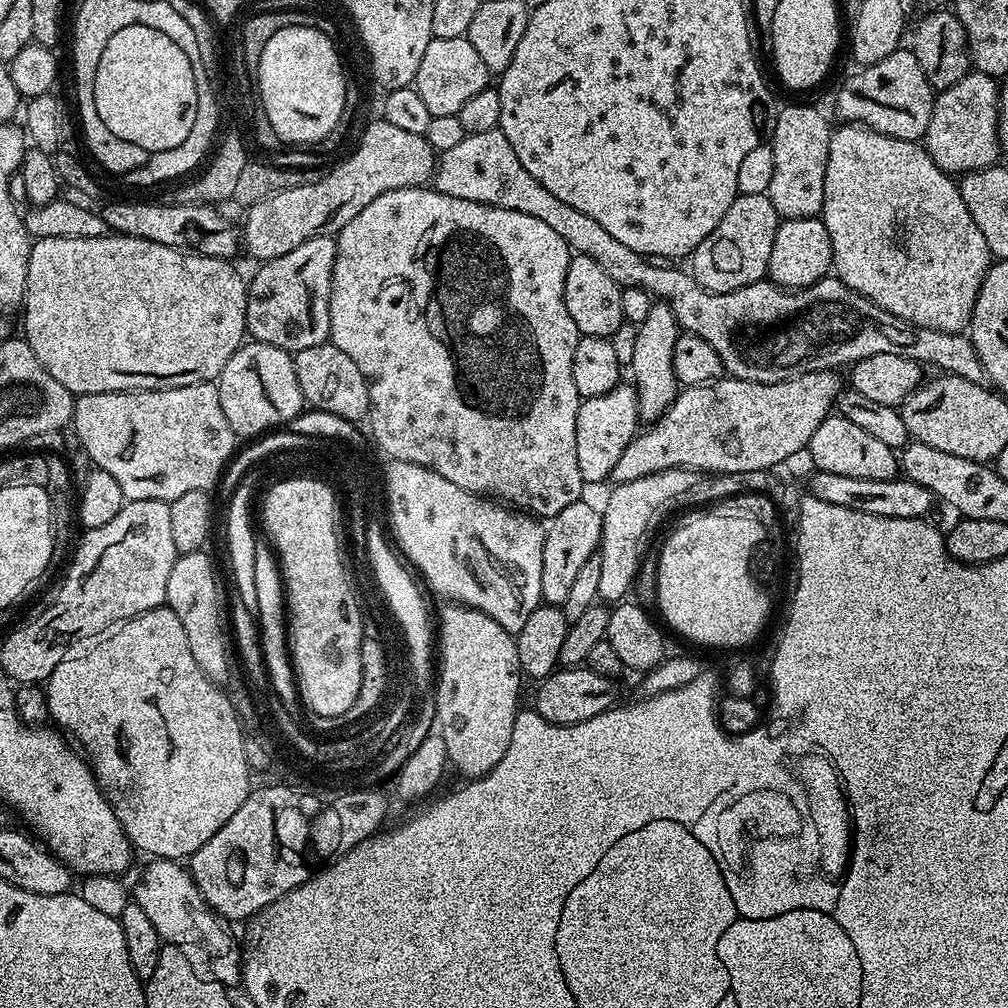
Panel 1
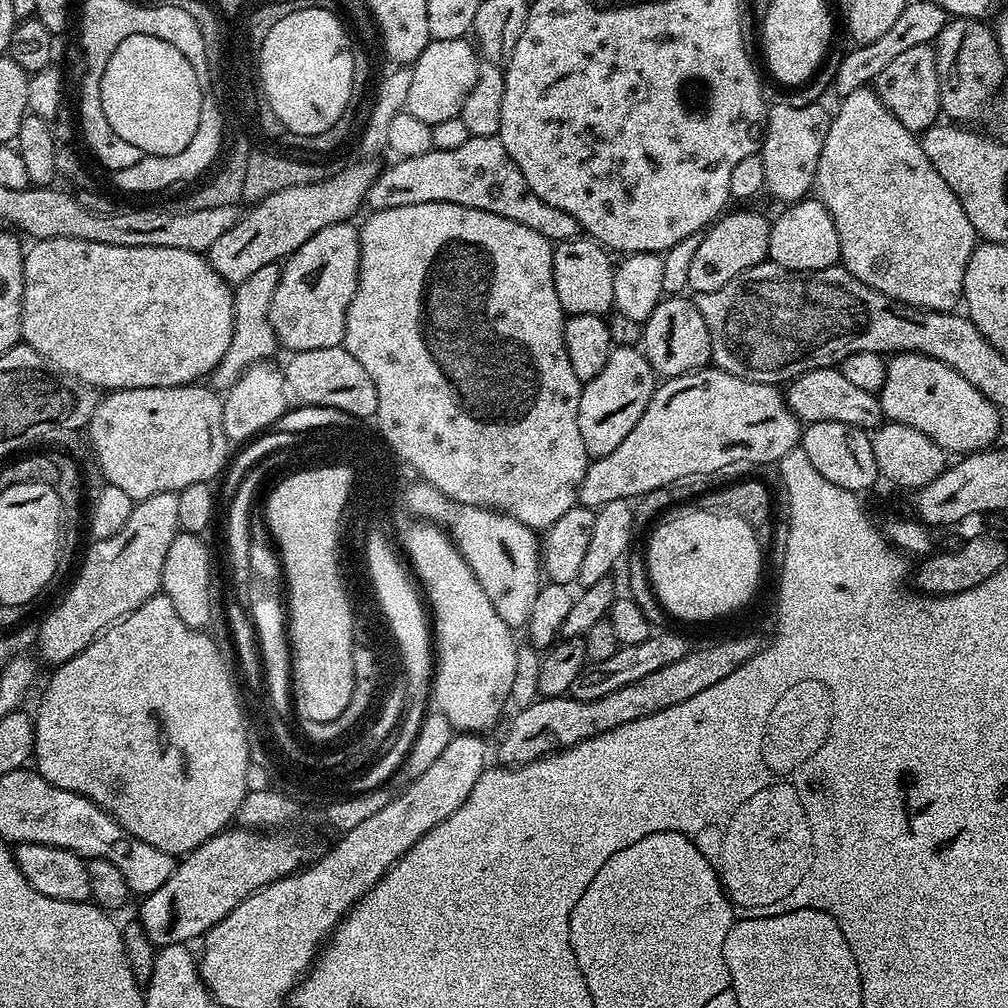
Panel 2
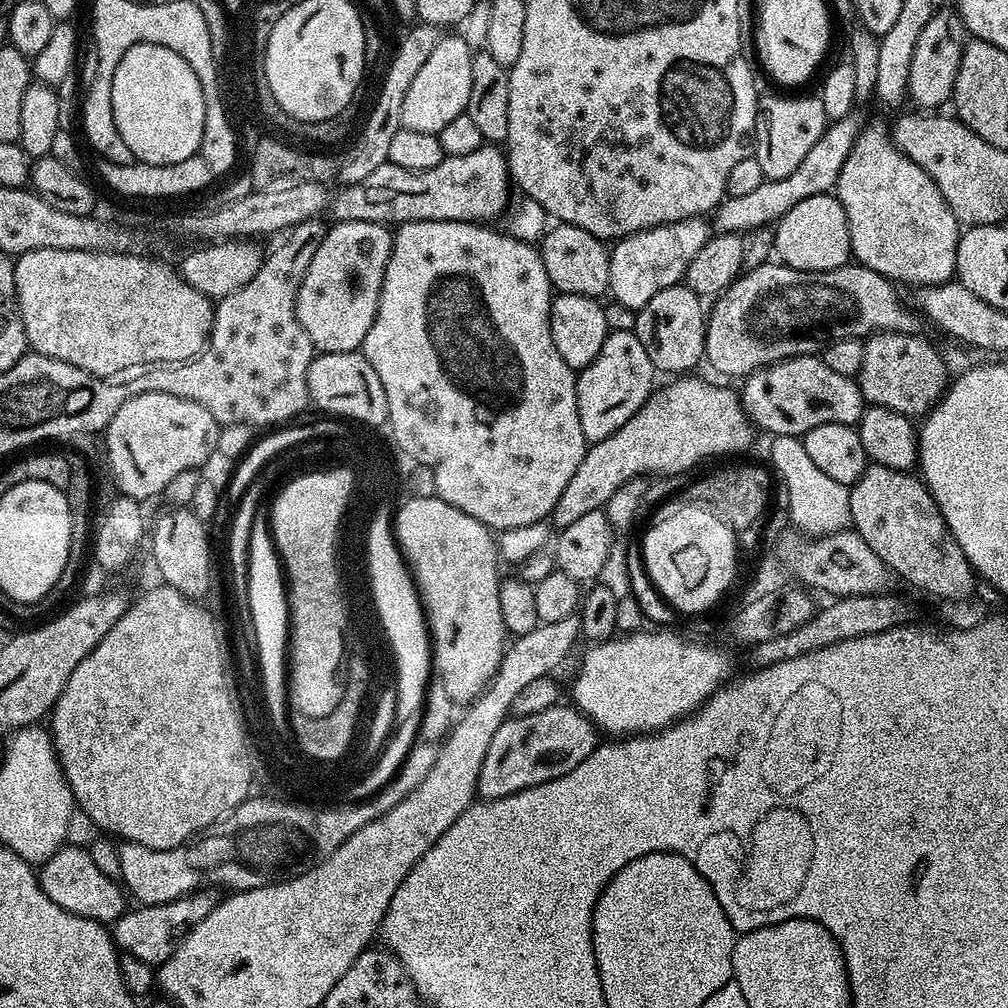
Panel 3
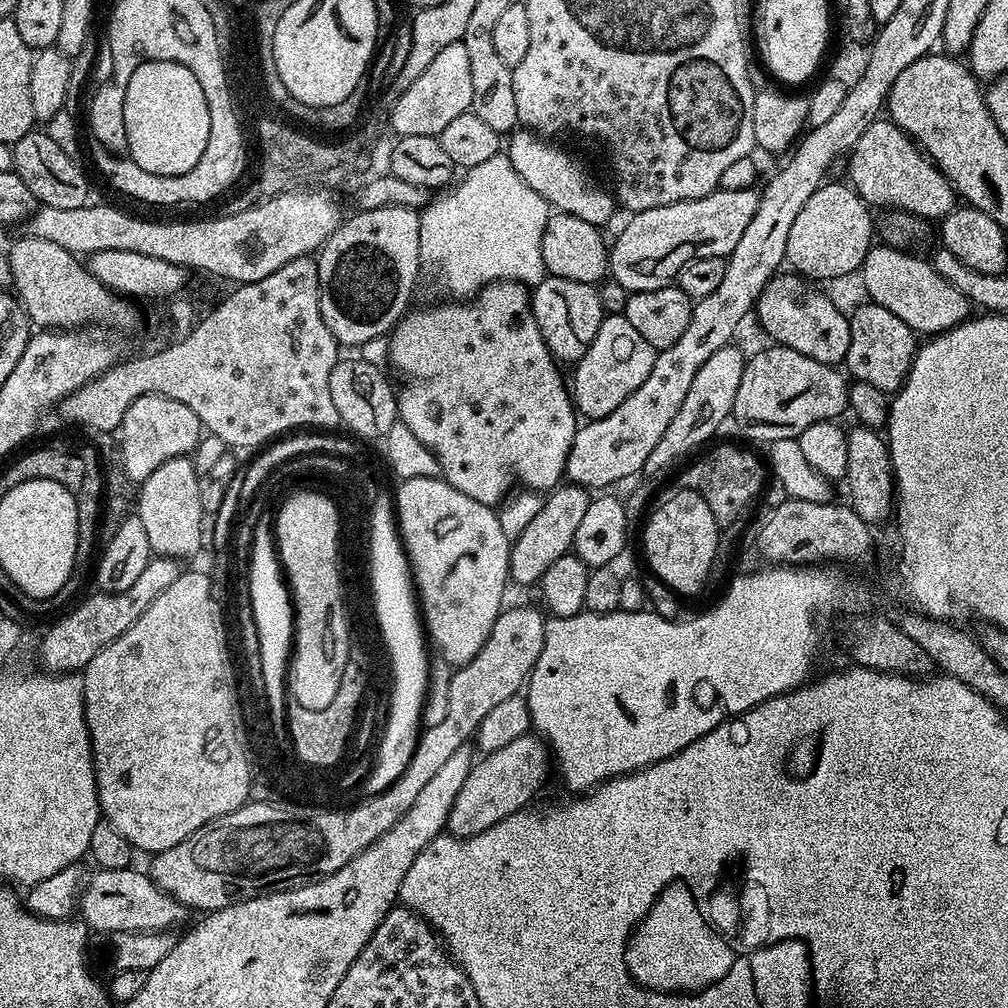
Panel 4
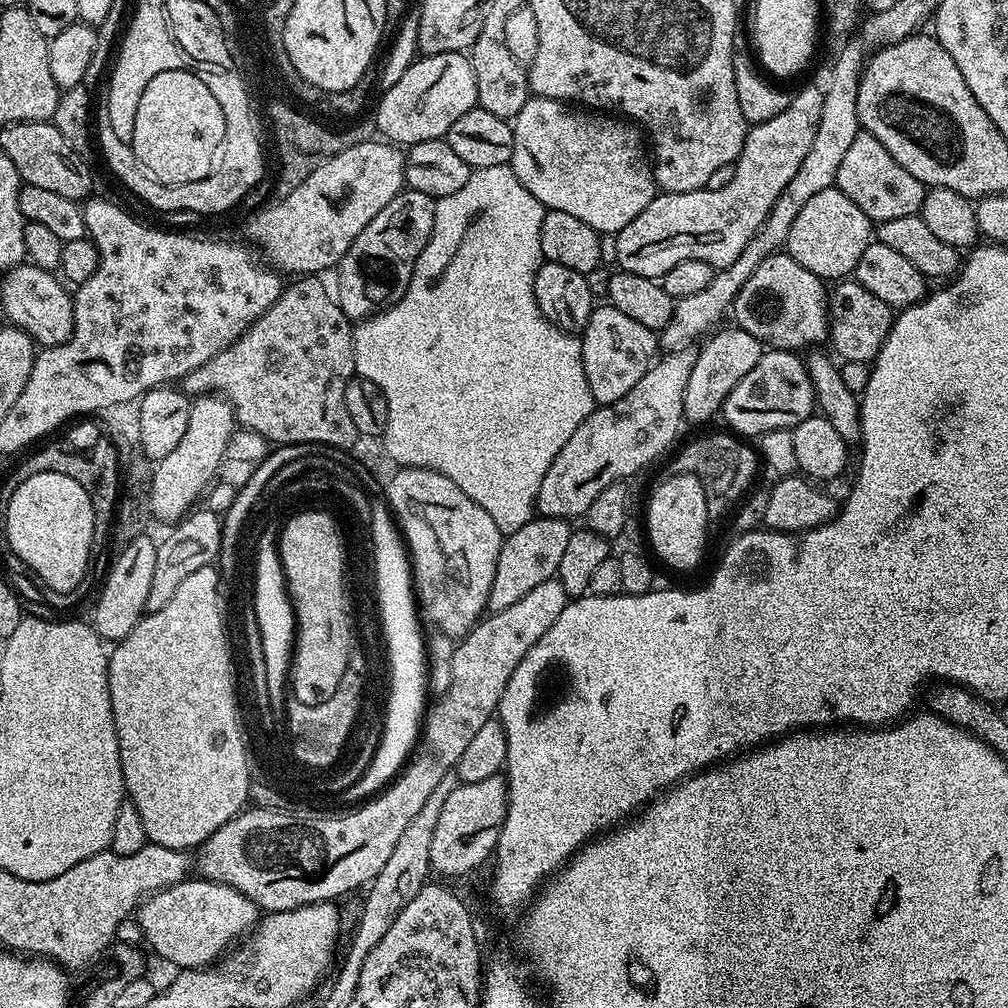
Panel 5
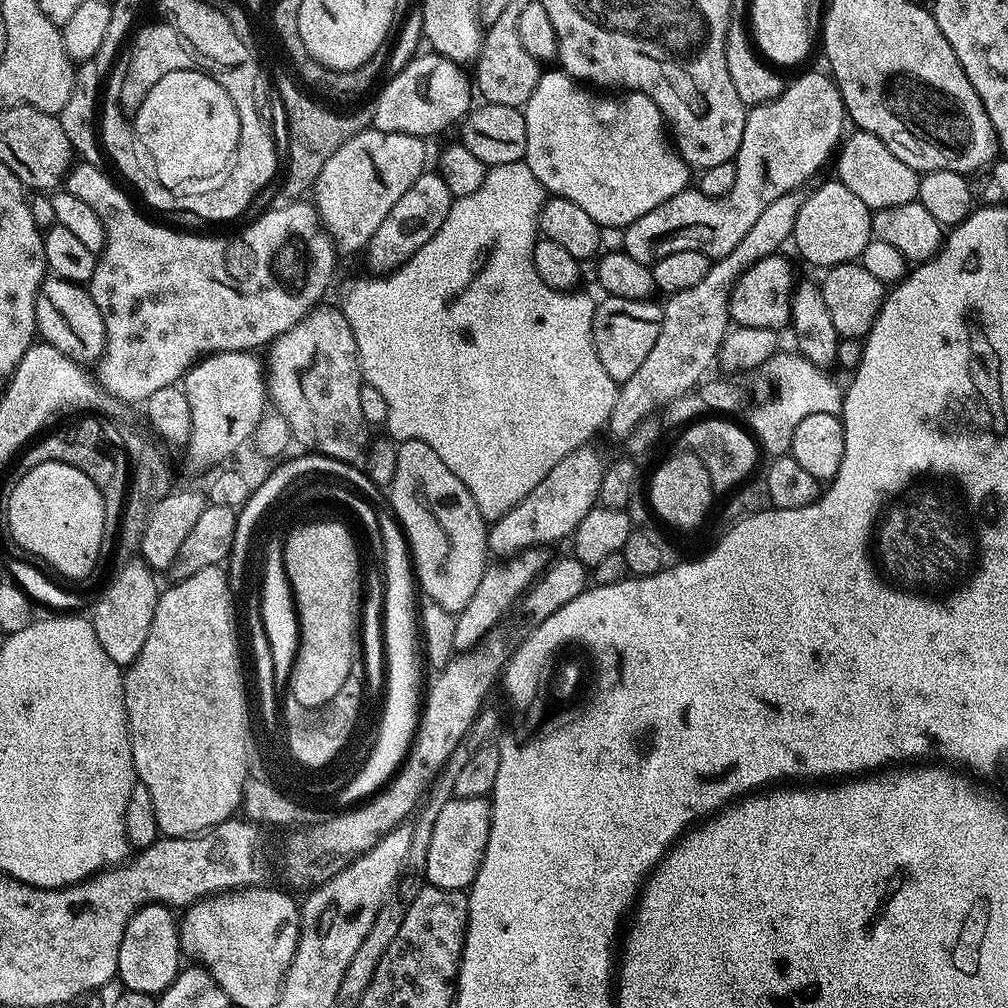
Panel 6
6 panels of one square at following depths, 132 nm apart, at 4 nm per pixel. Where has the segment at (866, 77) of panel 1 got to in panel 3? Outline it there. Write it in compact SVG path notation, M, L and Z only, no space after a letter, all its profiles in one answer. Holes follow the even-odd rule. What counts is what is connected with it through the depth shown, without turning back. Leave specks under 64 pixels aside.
M941 7L936 11L922 32L918 35L913 50L912 64L909 66L907 95L920 110L940 110L951 101L962 50L966 43L966 29L962 18L951 7Z

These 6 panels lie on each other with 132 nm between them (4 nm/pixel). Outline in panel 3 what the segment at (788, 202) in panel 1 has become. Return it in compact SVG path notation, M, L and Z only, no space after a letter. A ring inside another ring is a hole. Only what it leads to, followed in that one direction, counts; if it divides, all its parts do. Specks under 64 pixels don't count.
M761 95L756 109L756 135L754 155L758 166L762 166L765 180L781 180L802 163L810 149L828 128L830 121L819 95L812 96L764 96Z

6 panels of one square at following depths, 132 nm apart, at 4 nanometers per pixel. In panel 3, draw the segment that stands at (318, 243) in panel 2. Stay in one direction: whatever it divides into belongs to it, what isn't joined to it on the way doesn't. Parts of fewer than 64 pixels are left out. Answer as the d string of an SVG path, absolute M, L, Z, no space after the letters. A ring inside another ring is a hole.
M341 220L325 231L318 251L314 258L310 258L310 266L296 295L296 317L302 330L306 330L306 334L310 336L313 349L320 352L355 352L363 345L378 310L392 238L393 233L385 225L374 222Z

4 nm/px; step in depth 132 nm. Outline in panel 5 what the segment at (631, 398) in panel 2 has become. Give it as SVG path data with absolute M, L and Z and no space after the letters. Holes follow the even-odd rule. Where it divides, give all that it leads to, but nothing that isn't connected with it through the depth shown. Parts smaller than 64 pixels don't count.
M604 302L602 306L593 307L588 325L580 336L582 346L582 366L586 370L586 378L592 387L592 397L597 405L613 404L618 402L652 367L657 359L658 336L651 332L642 322L634 322L634 318L622 314L622 310Z

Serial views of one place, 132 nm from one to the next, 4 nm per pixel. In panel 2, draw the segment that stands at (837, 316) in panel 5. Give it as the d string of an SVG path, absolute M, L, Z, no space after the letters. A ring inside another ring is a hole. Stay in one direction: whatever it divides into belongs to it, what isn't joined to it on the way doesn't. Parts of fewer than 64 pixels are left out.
M917 352L895 353L884 365L884 384L879 390L885 421L910 426L930 438L945 453L982 452L997 443L1001 409L990 403L958 370Z

